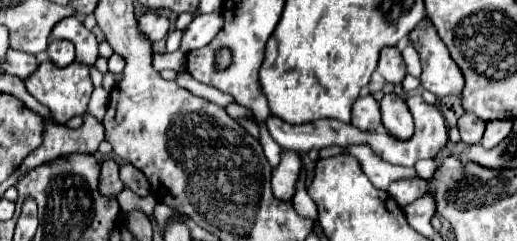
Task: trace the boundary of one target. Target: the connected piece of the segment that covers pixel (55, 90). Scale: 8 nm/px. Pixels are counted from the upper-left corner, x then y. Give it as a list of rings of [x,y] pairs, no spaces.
[[[52,61],[40,63],[40,67],[24,81],[30,95],[34,95],[42,105],[46,105],[58,123],[66,123],[74,115],[84,115],[90,95],[92,95],[92,79],[90,71],[82,63],[70,63],[68,67],[56,67]]]

